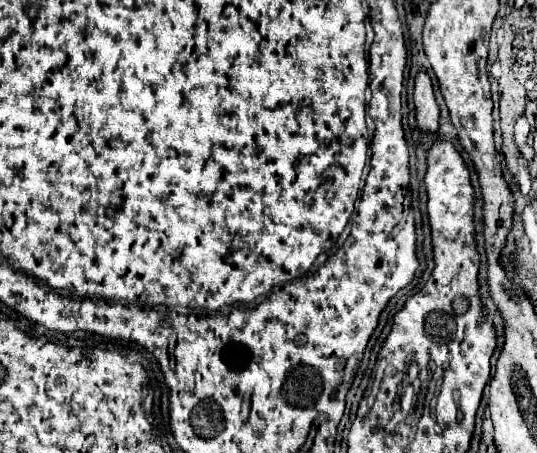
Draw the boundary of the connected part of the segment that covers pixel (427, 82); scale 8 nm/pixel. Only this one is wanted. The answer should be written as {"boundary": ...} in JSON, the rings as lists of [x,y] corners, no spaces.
{"boundary":[[[417,74],[413,100],[415,100],[417,128],[419,128],[423,134],[435,136],[437,130],[439,130],[439,118],[441,118],[441,114],[439,114],[439,106],[437,106],[437,102],[435,102],[431,78],[429,78],[427,74]]]}

